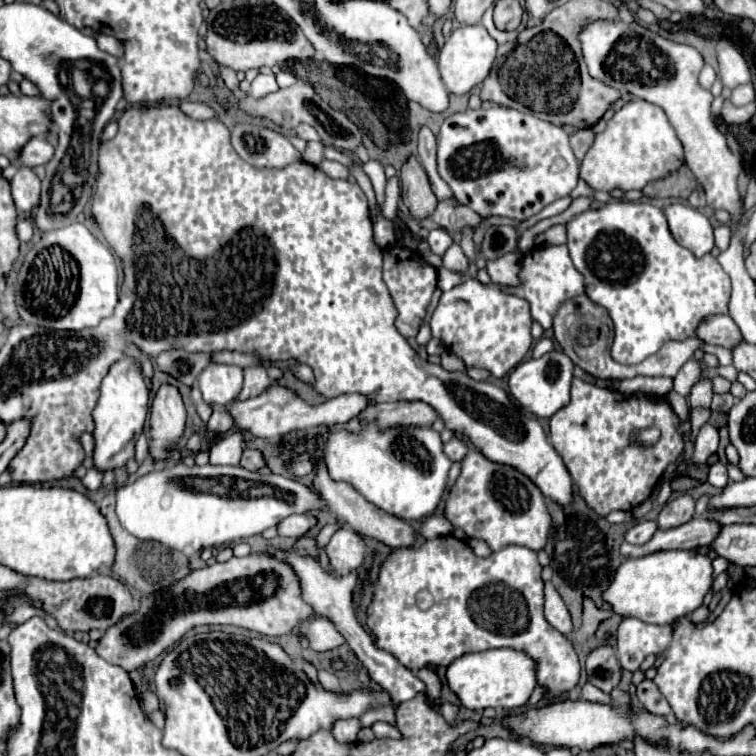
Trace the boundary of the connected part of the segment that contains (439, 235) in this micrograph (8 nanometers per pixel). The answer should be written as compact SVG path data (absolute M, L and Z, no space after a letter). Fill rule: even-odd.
M433 229L433 231L429 231L427 243L429 243L429 249L431 249L435 255L441 257L441 255L451 247L453 239L451 239L451 235L449 235L445 229Z

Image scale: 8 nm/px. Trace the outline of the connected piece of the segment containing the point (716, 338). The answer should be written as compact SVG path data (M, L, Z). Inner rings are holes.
M713 315L711 319L705 319L699 325L697 337L709 345L719 345L725 349L735 349L743 341L739 327L729 315Z

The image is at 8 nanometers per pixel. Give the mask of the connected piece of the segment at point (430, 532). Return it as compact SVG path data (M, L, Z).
M431 515L431 517L427 517L427 519L423 521L419 533L421 533L425 539L433 539L433 537L451 533L451 529L453 529L453 525L447 523L445 517L441 517L441 515Z

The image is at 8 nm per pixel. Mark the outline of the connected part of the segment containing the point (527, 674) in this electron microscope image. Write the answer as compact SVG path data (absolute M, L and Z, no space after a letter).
M489 649L481 653L465 653L457 657L445 673L449 689L461 699L467 709L517 709L523 707L537 687L535 683L535 663L527 655L511 649Z

